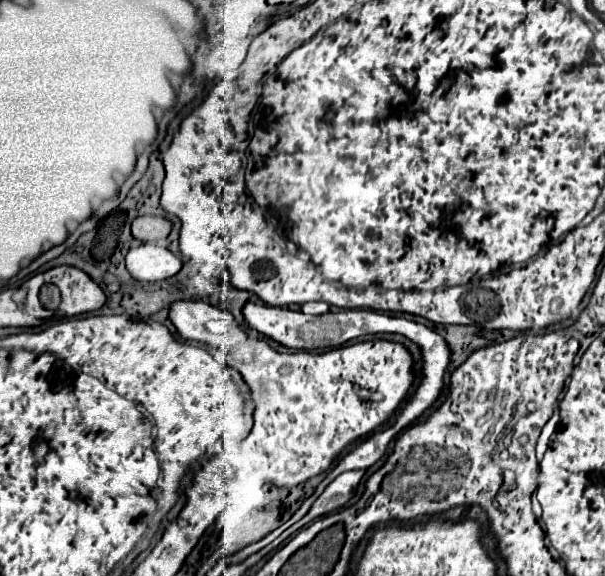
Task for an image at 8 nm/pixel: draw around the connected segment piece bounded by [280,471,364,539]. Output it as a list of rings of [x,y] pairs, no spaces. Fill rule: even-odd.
[[[346,471],[346,473],[340,473],[340,475],[324,489],[324,493],[312,503],[310,511],[308,511],[298,523],[294,523],[290,529],[286,529],[286,531],[280,535],[280,539],[288,537],[290,533],[298,531],[300,527],[308,525],[308,523],[314,521],[316,517],[326,515],[326,513],[330,513],[330,511],[336,511],[338,507],[342,507],[344,503],[348,503],[350,497],[354,495],[356,485],[358,485],[362,479],[364,479],[364,471]]]

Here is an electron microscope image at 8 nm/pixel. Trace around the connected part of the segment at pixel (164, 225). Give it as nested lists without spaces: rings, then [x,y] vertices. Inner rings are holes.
[[[142,215],[132,221],[132,235],[140,241],[164,241],[170,229],[172,223],[156,215]]]

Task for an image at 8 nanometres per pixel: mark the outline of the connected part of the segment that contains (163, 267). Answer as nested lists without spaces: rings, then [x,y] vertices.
[[[142,243],[126,255],[126,269],[138,281],[162,281],[176,275],[182,261],[172,255],[166,247],[156,243]]]

